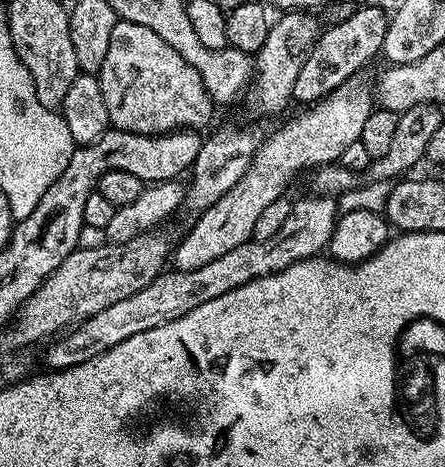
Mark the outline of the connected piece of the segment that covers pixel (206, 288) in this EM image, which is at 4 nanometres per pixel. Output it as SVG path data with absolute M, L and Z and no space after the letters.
M308 195L302 200L293 200L287 222L283 222L283 227L272 238L248 240L243 246L235 246L235 250L215 258L215 262L199 266L199 270L162 271L155 282L139 290L139 294L131 294L131 298L123 298L123 302L115 302L115 306L99 310L99 314L95 314L90 320L82 320L65 344L55 345L46 354L48 367L56 370L87 362L111 350L111 346L119 346L119 342L131 338L131 334L143 334L143 330L155 330L155 326L183 318L183 314L195 310L195 306L203 306L203 302L211 302L211 298L219 298L219 294L227 294L227 290L235 290L257 278L287 270L287 266L300 260L322 255L328 249L329 239L335 230L339 215L337 202L331 196Z

